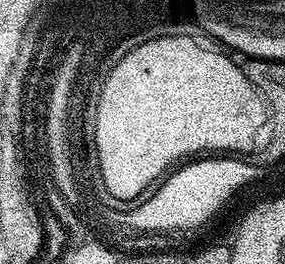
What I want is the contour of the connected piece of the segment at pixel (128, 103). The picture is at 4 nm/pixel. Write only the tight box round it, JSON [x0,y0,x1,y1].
[94,34,262,196]

